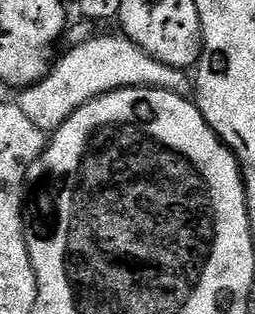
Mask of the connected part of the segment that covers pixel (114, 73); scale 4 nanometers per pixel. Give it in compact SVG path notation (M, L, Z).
M96 34L90 40L77 44L66 49L68 52L58 57L51 72L43 80L39 80L34 86L24 89L17 102L25 114L32 119L33 124L43 132L53 134L74 114L81 106L85 106L91 100L110 97L112 94L119 94L124 90L133 88L160 88L169 90L169 94L190 97L193 92L193 80L184 69L165 66L165 62L157 62L141 46L137 46L127 36L116 34L116 36L102 36Z

